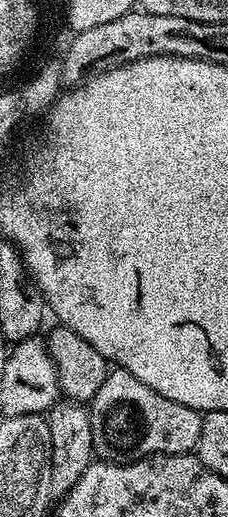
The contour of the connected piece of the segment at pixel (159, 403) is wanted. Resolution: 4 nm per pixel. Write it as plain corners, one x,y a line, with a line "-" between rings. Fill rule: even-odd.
123,368
107,371
104,386
96,390
88,407
94,455
102,462
130,464
145,456
190,454
200,442
203,413
156,394
156,390
144,386
140,378
132,378

